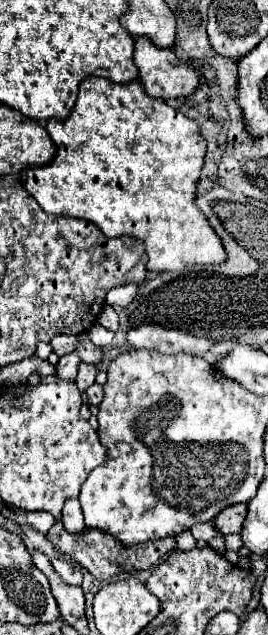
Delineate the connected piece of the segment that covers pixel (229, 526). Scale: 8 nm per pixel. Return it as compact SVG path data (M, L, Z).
M233 504L229 508L225 508L223 512L217 514L215 524L219 528L221 534L233 534L233 532L241 532L241 524L245 520L245 512L247 512L247 504Z

